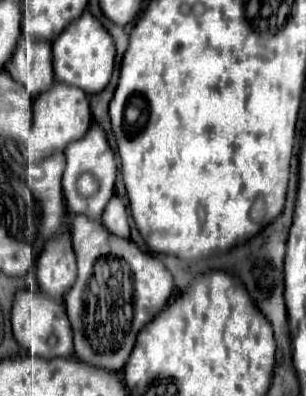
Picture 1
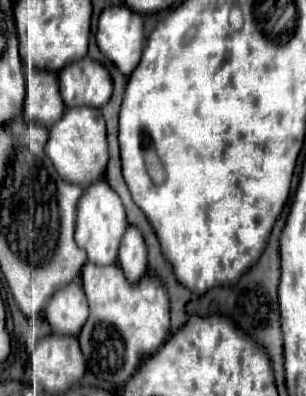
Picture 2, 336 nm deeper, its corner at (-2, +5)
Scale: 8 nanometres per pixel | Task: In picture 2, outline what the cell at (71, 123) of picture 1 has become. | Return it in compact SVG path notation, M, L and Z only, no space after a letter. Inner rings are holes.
M82 105L78 109L66 109L66 113L50 127L50 137L44 149L66 181L72 181L86 189L94 179L104 175L108 163L106 123L102 113L98 109L90 109L88 105Z

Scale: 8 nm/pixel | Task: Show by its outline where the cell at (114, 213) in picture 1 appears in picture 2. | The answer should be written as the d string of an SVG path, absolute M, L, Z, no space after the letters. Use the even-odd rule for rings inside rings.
M128 225L126 233L122 235L118 263L122 265L128 281L132 281L132 283L138 281L146 273L146 269L148 269L146 241L144 241L142 233L134 225Z

